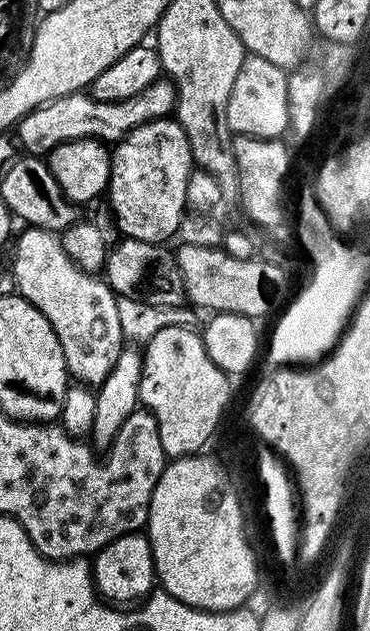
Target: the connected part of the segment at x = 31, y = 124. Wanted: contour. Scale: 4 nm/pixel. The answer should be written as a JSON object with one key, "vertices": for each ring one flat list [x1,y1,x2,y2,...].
{"vertices":[[170,80,149,84,145,92,137,92,137,96,120,102,99,102,87,92,70,94,45,104,21,119,17,127,17,135,19,134,17,142,22,149,24,146,27,149,24,151,31,156,46,155,62,142,72,142,82,138,97,138,104,144,115,144,133,128,158,118,168,117,176,106,175,83]]}

